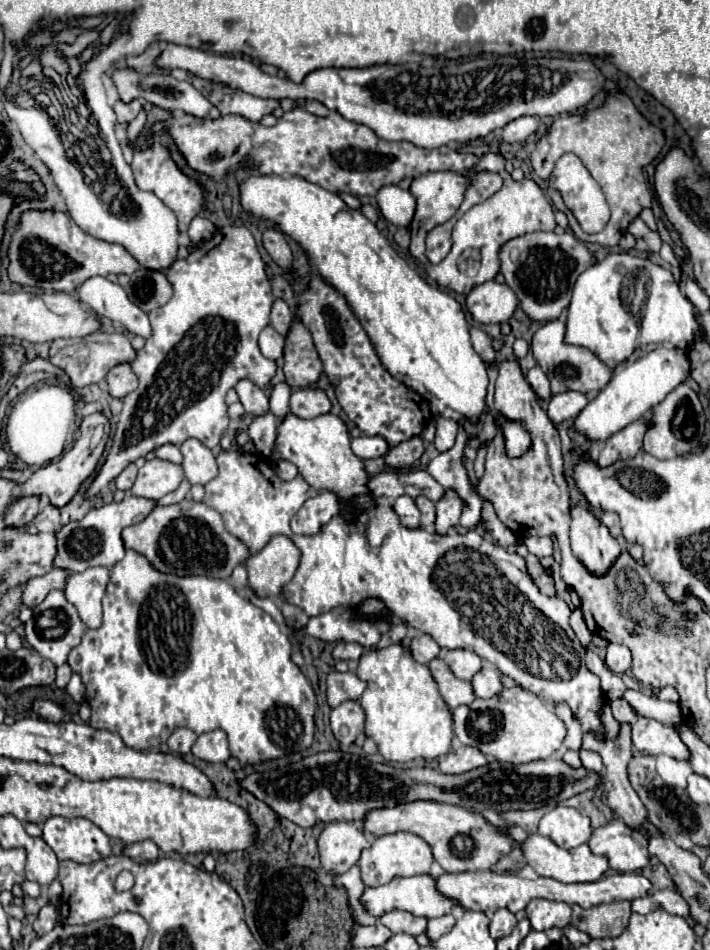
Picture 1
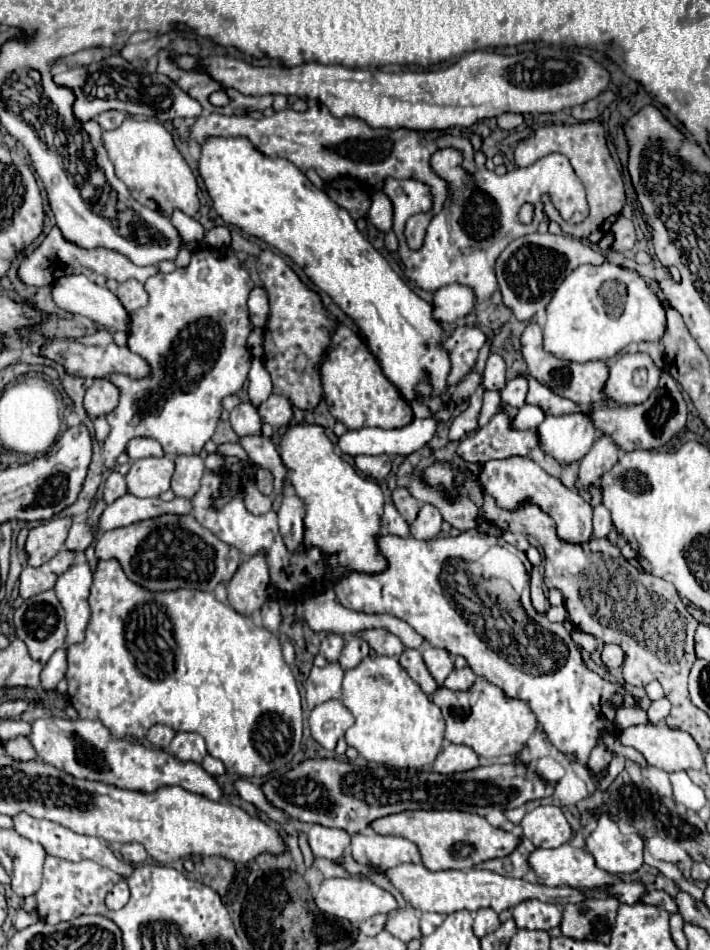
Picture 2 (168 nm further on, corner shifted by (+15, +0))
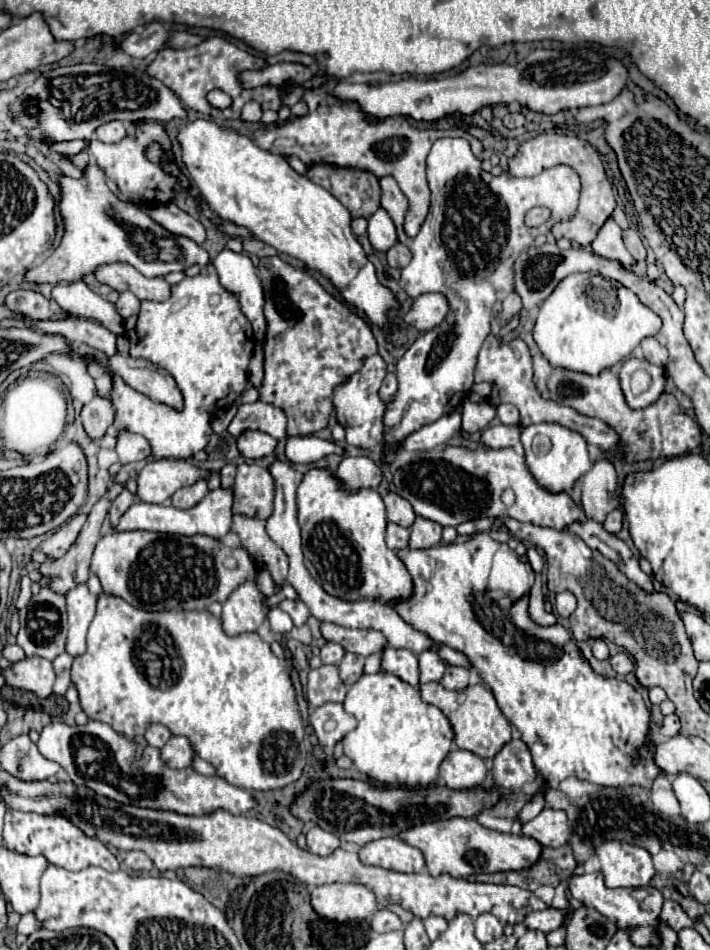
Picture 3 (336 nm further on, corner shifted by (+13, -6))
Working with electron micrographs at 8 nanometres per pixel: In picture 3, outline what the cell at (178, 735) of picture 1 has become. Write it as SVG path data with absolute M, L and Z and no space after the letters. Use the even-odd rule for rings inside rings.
M151 724L145 732L145 740L155 748L161 748L169 738L171 738L171 732L163 724Z

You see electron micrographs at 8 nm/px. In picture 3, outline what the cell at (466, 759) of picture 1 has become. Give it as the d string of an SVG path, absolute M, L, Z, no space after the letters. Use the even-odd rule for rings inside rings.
M451 750L441 764L441 778L453 790L471 790L471 786L481 786L487 776L483 758L467 750Z

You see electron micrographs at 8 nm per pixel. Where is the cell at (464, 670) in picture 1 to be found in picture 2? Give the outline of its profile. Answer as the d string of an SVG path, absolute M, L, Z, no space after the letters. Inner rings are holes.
M427 648L423 652L423 658L425 658L425 664L429 668L429 672L433 674L433 678L437 680L439 686L443 686L445 678L449 676L449 672L453 672L455 668L455 660L453 656L443 650L443 648Z

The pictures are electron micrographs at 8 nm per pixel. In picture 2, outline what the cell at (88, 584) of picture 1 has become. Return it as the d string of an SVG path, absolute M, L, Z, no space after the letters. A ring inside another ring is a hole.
M75 562L73 568L57 578L55 592L65 608L67 622L67 642L77 644L85 638L85 628L89 622L89 588L91 588L91 568L87 562Z

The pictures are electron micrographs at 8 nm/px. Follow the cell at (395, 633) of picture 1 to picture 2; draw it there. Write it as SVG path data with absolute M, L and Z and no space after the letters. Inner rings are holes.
M349 636L347 644L343 648L343 654L339 658L339 666L343 670L355 668L367 654L369 654L369 644L365 644L365 640L361 640L359 636Z

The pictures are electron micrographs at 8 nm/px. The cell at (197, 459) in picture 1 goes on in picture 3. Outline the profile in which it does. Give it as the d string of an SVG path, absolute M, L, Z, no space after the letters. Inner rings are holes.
M201 480L201 482L197 482L197 484L193 484L193 486L185 486L185 488L177 490L177 492L171 496L171 500L173 500L173 506L175 506L175 508L187 510L187 508L195 506L197 502L201 502L201 500L205 498L205 494L207 494L207 482Z

